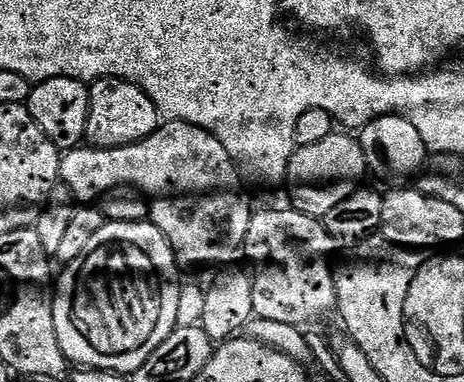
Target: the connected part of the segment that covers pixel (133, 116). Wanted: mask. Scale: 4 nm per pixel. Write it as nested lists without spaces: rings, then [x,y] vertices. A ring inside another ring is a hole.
[[[100,78],[89,87],[90,107],[86,138],[89,145],[127,146],[139,142],[157,130],[160,125],[160,112],[146,95],[145,89],[124,78]]]

